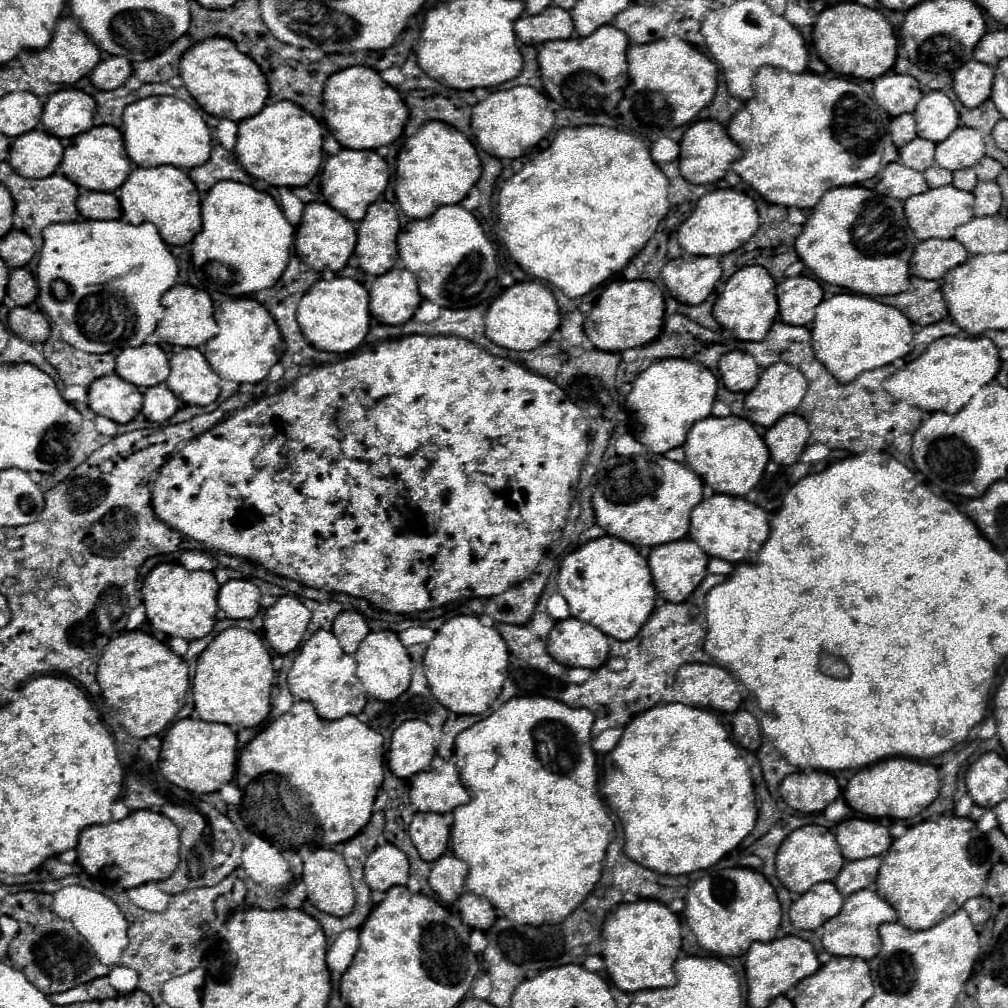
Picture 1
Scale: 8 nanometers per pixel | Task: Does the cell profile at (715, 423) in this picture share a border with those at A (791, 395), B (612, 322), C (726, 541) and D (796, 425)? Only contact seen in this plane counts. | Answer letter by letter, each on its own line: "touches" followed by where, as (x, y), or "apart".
A: touches (751, 422)
B: apart
C: touches (731, 494)
D: touches (766, 446)

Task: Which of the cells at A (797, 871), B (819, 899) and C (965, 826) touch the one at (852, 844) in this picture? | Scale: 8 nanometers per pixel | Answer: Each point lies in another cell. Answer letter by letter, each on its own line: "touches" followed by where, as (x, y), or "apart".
A: touches (839, 846)
B: apart
C: touches (889, 848)

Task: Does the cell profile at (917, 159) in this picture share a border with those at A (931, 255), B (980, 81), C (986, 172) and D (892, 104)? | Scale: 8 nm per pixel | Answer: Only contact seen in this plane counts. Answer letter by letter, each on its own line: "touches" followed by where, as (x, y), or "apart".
A: apart
B: apart
C: apart
D: apart

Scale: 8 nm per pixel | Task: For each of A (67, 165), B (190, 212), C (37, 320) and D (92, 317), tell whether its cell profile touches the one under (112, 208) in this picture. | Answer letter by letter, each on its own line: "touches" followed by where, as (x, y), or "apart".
A: touches (100, 190)
B: touches (120, 204)
C: apart
D: touches (100, 219)

